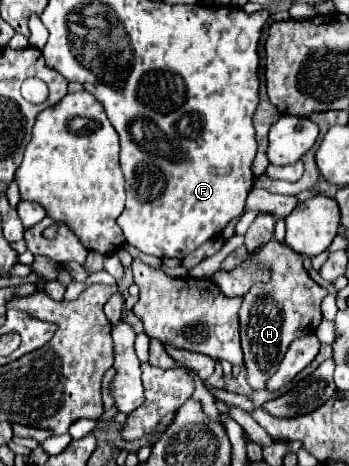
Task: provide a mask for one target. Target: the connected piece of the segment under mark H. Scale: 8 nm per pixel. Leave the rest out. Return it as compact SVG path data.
M271 239L269 243L261 245L253 255L253 261L259 269L271 271L271 279L269 283L251 285L251 289L243 295L239 321L241 347L245 353L247 367L247 383L253 389L263 389L269 377L277 371L289 345L303 335L315 333L317 325L321 323L319 305L327 291L309 277L307 269L303 267L303 257L297 255L285 243L279 243L277 239Z

